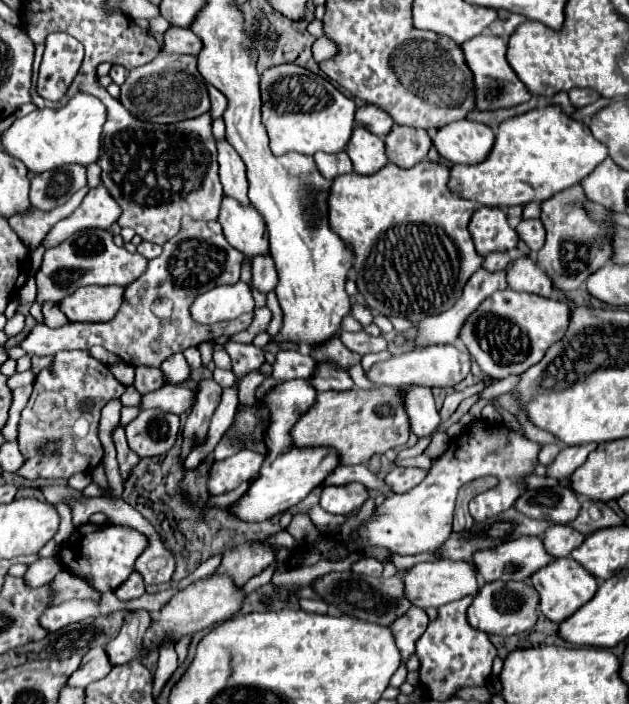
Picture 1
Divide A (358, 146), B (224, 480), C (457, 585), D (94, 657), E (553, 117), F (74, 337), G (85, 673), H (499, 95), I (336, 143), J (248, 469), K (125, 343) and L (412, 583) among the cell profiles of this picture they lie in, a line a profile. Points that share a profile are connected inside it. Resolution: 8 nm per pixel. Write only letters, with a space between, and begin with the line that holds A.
A
B J
C L
D G
E
F K
H
I

